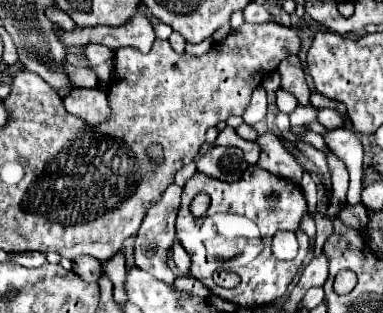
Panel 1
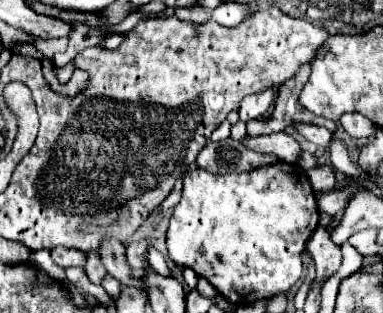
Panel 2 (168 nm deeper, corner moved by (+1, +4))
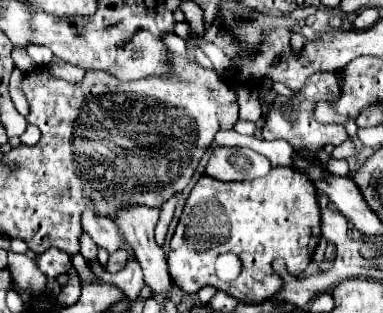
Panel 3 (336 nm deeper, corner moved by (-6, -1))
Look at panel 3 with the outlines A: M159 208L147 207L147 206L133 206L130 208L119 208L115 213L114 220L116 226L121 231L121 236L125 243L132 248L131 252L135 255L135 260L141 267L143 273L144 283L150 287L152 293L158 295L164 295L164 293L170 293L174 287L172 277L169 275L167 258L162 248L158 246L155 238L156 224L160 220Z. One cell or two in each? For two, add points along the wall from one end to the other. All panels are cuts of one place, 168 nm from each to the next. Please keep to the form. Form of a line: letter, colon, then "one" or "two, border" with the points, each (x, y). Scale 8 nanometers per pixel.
A: one

